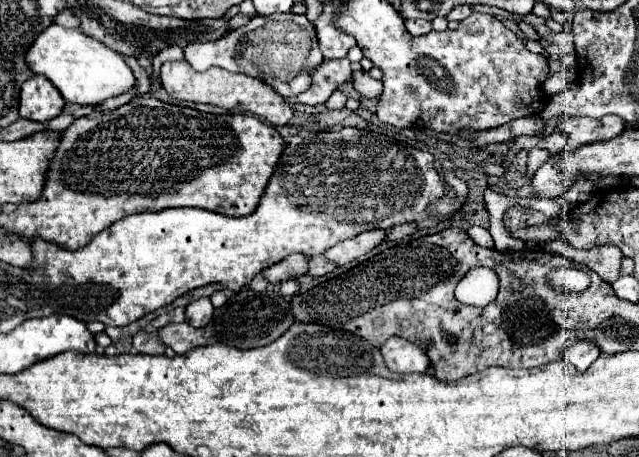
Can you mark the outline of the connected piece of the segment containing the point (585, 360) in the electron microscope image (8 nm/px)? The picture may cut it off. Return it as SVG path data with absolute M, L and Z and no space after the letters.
M578 342L566 350L566 360L580 372L586 370L598 356L600 356L598 346L590 342Z

